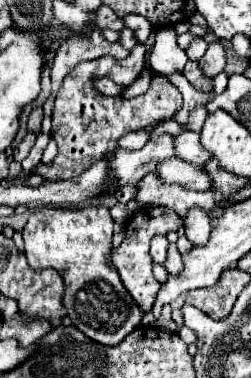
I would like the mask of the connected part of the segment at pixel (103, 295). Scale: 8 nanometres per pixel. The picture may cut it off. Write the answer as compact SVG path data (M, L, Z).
M43 207L31 213L25 229L25 257L31 269L55 269L65 281L63 307L73 325L103 345L121 343L141 325L145 311L127 293L117 267L111 263L113 219L107 207L53 209Z

